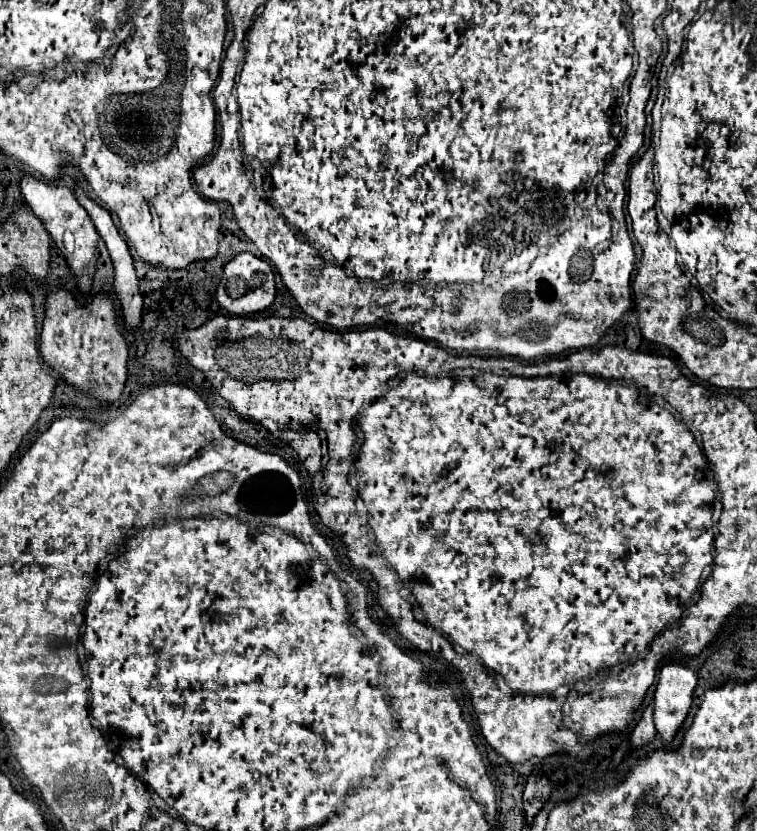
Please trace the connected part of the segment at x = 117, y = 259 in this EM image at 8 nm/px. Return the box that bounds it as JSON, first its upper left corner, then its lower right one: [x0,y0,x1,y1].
[76,187,142,331]

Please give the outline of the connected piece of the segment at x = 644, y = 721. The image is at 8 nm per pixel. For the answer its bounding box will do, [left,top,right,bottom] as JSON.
[632,705,656,747]

